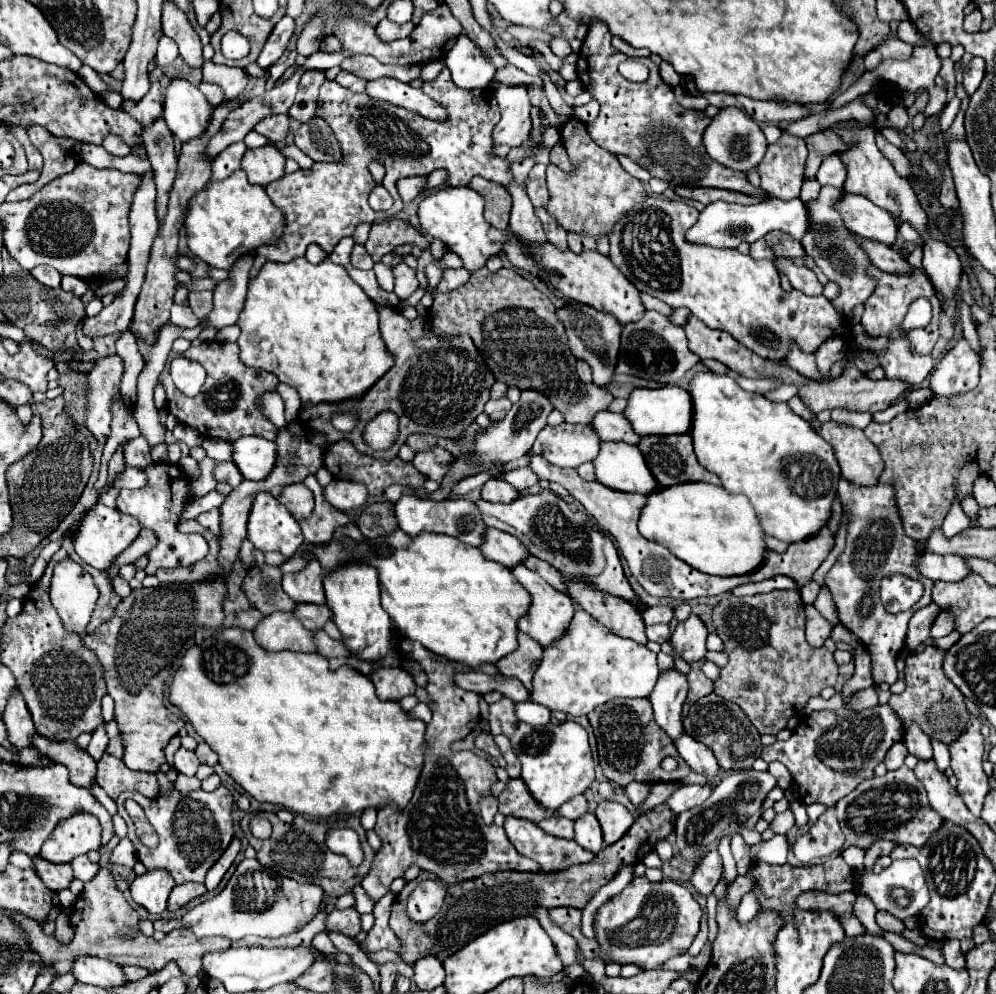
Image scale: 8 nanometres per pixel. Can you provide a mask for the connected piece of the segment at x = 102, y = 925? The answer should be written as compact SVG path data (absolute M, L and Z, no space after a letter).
M101 869L97 873L97 877L93 877L91 881L85 883L85 889L79 895L77 907L71 911L71 927L75 929L75 939L69 945L59 945L55 937L47 937L43 933L43 929L33 919L15 917L15 921L29 935L29 945L43 959L43 967L51 963L57 969L57 975L61 975L65 971L71 971L77 957L93 955L93 957L109 959L109 961L113 961L117 965L137 965L137 967L145 967L149 971L161 971L167 963L175 961L177 967L185 975L193 977L193 975L197 975L201 971L201 957L207 951L221 951L221 949L229 949L229 947L313 947L311 939L315 937L317 931L325 931L325 919L327 919L329 911L331 911L329 907L323 909L301 931L297 931L297 933L293 933L289 937L279 937L279 939L263 939L263 937L245 937L245 939L239 939L239 941L221 939L221 937L197 939L193 935L193 931L189 931L189 929L173 929L171 933L165 935L163 941L155 941L153 937L145 937L137 929L137 921L139 921L137 913L125 901L123 893L115 887L115 879L111 877L111 871Z

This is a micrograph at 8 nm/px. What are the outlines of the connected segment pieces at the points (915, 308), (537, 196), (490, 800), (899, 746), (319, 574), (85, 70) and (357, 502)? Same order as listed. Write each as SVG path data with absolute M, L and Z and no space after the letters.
M921 299L921 301L911 303L909 313L907 313L907 317L903 319L901 327L903 327L903 331L907 333L907 331L911 331L911 329L925 327L929 321L931 321L931 305L929 305L927 299Z
M537 163L525 181L525 191L533 203L533 207L545 207L549 201L549 191L545 183L545 165Z
M485 795L485 799L481 799L481 817L487 825L493 823L493 817L497 813L497 799L493 795Z
M897 741L889 751L887 751L887 757L885 757L885 765L887 769L899 769L903 765L903 759L907 757L909 751L905 751L905 745L901 741Z
M311 561L309 567L301 573L287 573L283 575L283 591L295 603L325 603L323 593L323 569L317 561Z
M83 65L83 67L79 69L79 75L81 75L81 79L91 87L91 91L97 91L97 95L101 95L101 93L105 93L105 91L115 91L111 85L107 85L105 81L101 81L101 77L99 77L91 67L87 67L87 65Z
M333 479L325 487L325 497L329 499L329 503L333 507L337 507L341 511L351 511L351 509L359 509L361 505L365 505L369 495L367 495L367 487L363 483Z

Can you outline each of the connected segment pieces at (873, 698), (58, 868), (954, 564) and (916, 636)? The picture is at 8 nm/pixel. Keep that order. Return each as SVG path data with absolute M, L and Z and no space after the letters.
M867 687L867 689L861 689L861 691L857 691L853 697L851 697L851 701L849 701L849 705L853 707L853 709L869 709L869 707L875 707L879 701L877 701L877 689L875 687Z
M35 857L33 867L35 867L37 875L41 877L41 881L45 883L45 887L51 891L69 889L71 881L75 879L71 865L55 865L55 863L47 863L41 857Z
M937 553L921 555L917 569L921 571L921 575L933 581L961 581L965 579L965 575L973 573L961 555L937 555Z
M929 603L927 607L919 609L919 611L911 617L909 631L907 631L907 643L905 643L907 649L915 649L915 647L923 645L923 643L929 639L929 631L931 631L933 619L941 613L941 609L943 609L943 607L939 607L937 603Z

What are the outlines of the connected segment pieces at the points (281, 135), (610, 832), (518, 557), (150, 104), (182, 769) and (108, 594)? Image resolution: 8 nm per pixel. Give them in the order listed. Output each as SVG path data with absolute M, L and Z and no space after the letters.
M273 115L273 117L265 117L263 121L259 121L255 125L255 131L265 135L267 139L271 139L273 143L279 143L287 137L289 133L289 115Z
M601 801L595 809L595 815L601 823L605 845L613 845L615 841L619 841L635 821L633 815L621 803L615 801Z
M493 527L487 529L485 543L479 549L487 559L493 559L507 569L525 563L525 559L531 555L529 549L517 537L503 531L495 531Z
M153 83L149 93L139 101L139 105L135 103L123 103L121 109L125 109L133 119L137 119L143 127L147 123L153 123L157 117L161 117L161 99L163 99L163 93L161 93L161 85L159 83Z
M179 749L175 753L175 759L173 759L173 769L177 773L183 773L187 777L193 777L197 773L197 767L199 767L199 761L197 761L197 755L193 751L187 751L187 749Z
M81 563L87 571L89 571L89 575L95 579L95 585L97 585L97 589L99 589L99 601L97 601L97 605L95 605L95 615L91 617L91 621L89 621L89 625L87 625L87 633L93 633L101 623L105 623L111 615L113 615L113 611L115 611L115 607L121 603L121 597L115 593L115 589L113 589L113 583L111 583L111 579L107 577L107 573L103 573L103 571L97 571L95 567L87 567L85 563Z

